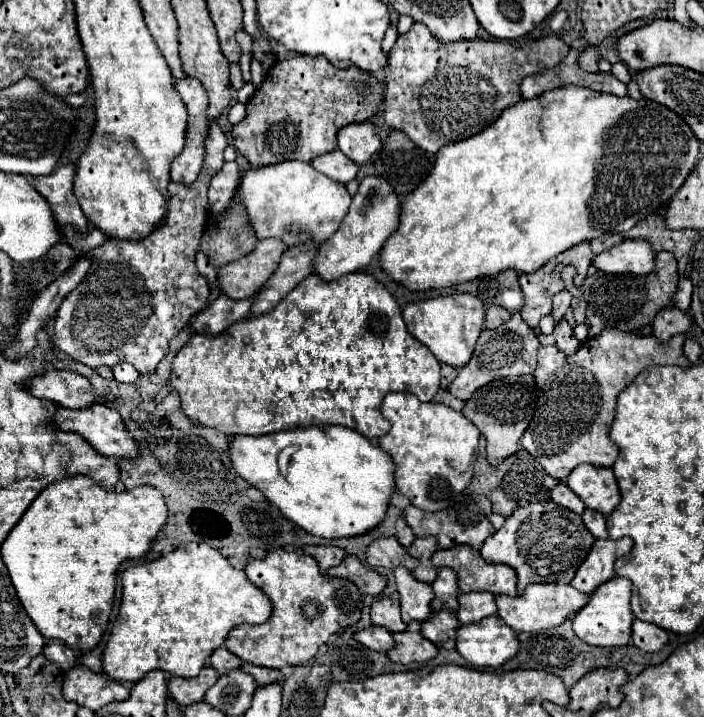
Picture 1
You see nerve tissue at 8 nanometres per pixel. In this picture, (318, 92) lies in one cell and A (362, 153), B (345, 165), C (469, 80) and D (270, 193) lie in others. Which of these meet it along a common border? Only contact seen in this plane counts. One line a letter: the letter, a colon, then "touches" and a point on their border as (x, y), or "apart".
A: touches (348, 125)
B: touches (323, 153)
C: touches (384, 92)
D: touches (281, 161)

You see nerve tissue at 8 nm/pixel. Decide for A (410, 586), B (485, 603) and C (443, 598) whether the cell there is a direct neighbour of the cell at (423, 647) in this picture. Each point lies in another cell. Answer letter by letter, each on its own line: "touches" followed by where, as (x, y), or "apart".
A: touches (414, 620)
B: apart
C: apart

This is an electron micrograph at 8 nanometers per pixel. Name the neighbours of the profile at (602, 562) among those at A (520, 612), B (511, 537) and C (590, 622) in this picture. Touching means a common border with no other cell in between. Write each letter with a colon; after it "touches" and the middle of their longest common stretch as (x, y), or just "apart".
A: touches (578, 589)
B: touches (583, 560)
C: touches (602, 583)

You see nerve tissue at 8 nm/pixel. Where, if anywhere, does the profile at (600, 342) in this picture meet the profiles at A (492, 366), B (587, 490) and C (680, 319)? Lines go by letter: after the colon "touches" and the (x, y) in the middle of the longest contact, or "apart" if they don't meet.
A: touches (536, 359)
B: touches (589, 463)
C: touches (668, 339)

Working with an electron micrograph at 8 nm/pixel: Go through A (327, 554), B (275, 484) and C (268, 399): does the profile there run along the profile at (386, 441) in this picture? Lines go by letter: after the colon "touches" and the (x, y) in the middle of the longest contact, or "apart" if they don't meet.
A: apart
B: touches (391, 461)
C: touches (385, 416)

